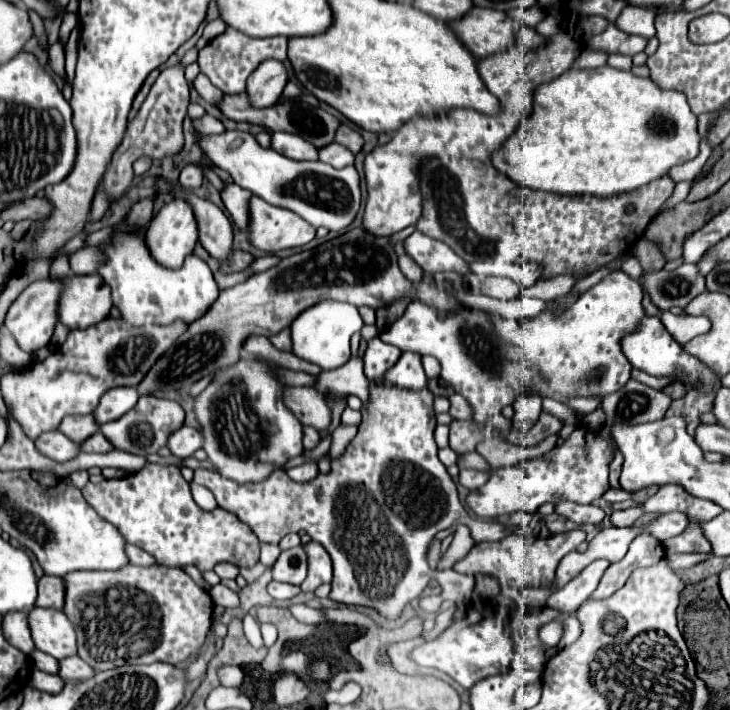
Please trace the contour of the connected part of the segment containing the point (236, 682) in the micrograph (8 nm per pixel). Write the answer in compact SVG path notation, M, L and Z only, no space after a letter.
M221 667L219 669L219 679L221 685L225 687L239 687L243 683L243 671L239 667Z

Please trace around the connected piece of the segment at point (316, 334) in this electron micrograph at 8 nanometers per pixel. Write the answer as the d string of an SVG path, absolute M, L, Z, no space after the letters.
M323 299L303 313L291 323L291 337L293 337L293 353L305 361L321 365L325 371L337 369L345 365L351 357L351 337L363 329L363 317L359 309L345 301L329 301Z

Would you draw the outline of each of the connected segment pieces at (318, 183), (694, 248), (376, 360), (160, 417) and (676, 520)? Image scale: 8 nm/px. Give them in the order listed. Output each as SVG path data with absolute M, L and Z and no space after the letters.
M239 129L225 131L215 137L197 137L197 141L207 153L207 157L219 169L227 171L239 187L249 189L253 195L259 195L275 207L283 207L297 213L313 227L327 227L329 231L339 231L351 225L359 211L359 175L353 165L335 169L321 161L293 161L273 149L263 149L251 133Z
M685 237L685 263L695 263L701 259L701 255L709 249L711 245L687 245L687 237Z
M379 337L371 339L367 345L367 351L363 355L367 379L371 379L371 381L379 379L387 369L391 369L391 365L395 365L395 361L399 357L401 357L401 351L395 349L393 345L383 343Z
M141 397L137 403L137 409L131 409L131 413L125 413L125 417L117 421L101 425L101 433L121 451L127 451L133 455L149 455L165 447L167 437L183 425L183 419L185 419L185 413L179 403L159 399L159 397Z
M665 513L659 519L651 521L645 529L655 537L659 537L661 541L665 541L679 535L685 529L685 525L687 525L687 517L683 517L683 513Z

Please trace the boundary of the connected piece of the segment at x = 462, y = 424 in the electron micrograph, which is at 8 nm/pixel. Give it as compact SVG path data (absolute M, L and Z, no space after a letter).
M451 421L451 435L449 435L449 447L457 455L465 455L475 451L475 445L479 443L479 437L471 433L471 423L469 421Z

